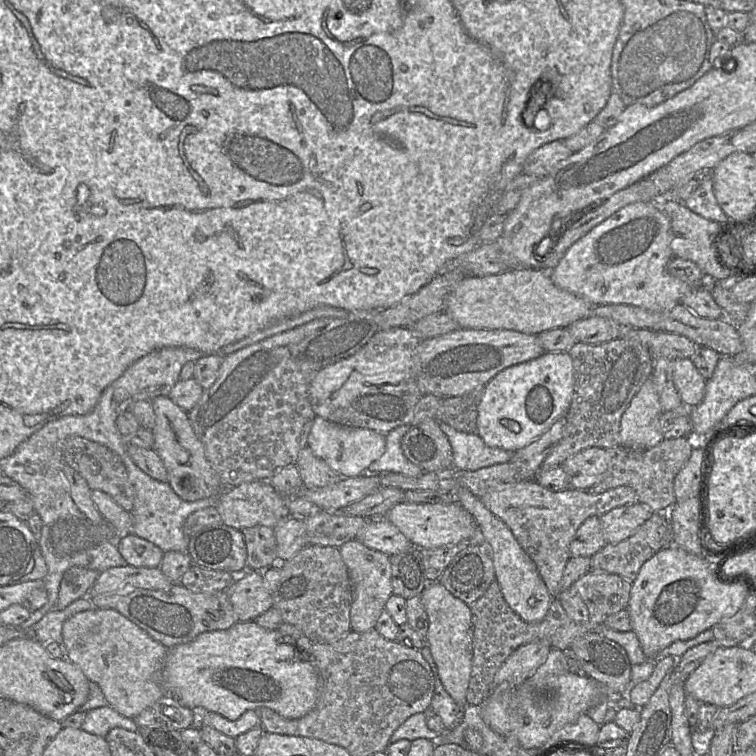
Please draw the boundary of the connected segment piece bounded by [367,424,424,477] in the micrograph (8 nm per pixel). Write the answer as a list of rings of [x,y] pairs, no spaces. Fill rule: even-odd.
[[[408,424],[402,425],[385,434],[385,452],[379,459],[368,466],[367,473],[382,474],[393,472],[410,477],[420,476],[424,473],[420,467],[405,457],[401,448],[401,440],[411,427]]]

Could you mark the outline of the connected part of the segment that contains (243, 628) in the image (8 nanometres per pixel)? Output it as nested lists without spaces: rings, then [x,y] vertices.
[[[238,621],[227,630],[199,634],[193,641],[168,648],[161,683],[182,706],[194,711],[218,713],[235,721],[247,710],[269,708],[287,719],[307,714],[316,704],[319,678],[315,666],[302,658],[296,641],[278,630],[260,627],[255,621]]]

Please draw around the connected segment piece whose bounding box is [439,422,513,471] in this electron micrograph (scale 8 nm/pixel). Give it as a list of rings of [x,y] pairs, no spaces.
[[[439,422],[439,427],[452,448],[455,469],[476,471],[507,463],[513,456],[513,452],[487,446],[477,434],[457,431],[444,422]]]

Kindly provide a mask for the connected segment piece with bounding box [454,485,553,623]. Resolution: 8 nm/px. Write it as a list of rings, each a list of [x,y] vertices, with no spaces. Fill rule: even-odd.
[[[457,485],[454,497],[455,502],[460,504],[474,517],[484,541],[492,548],[495,580],[499,584],[506,603],[525,622],[534,623],[542,620],[547,614],[553,597],[540,577],[533,560],[520,546],[509,527],[490,512],[468,488]]]

